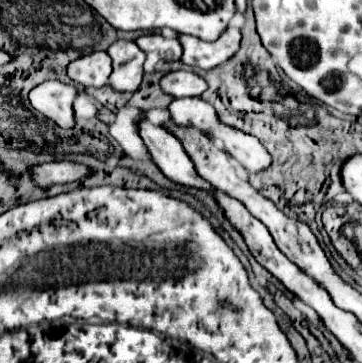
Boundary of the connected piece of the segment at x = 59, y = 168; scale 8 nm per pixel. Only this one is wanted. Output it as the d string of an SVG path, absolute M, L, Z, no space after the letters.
M48 162L48 164L40 164L34 166L30 170L30 174L34 176L36 184L42 188L48 188L50 184L60 184L60 182L72 182L78 180L82 176L86 176L90 170L82 164L74 164L74 162Z

